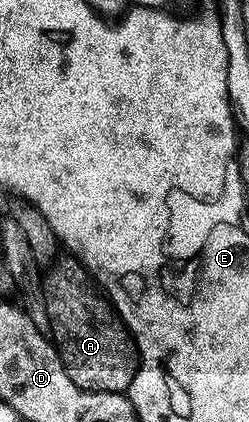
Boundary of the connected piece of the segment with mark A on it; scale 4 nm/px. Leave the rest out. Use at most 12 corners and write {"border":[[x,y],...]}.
{"border":[[60,260],[50,336],[85,391],[126,394],[139,351],[78,260]]}

